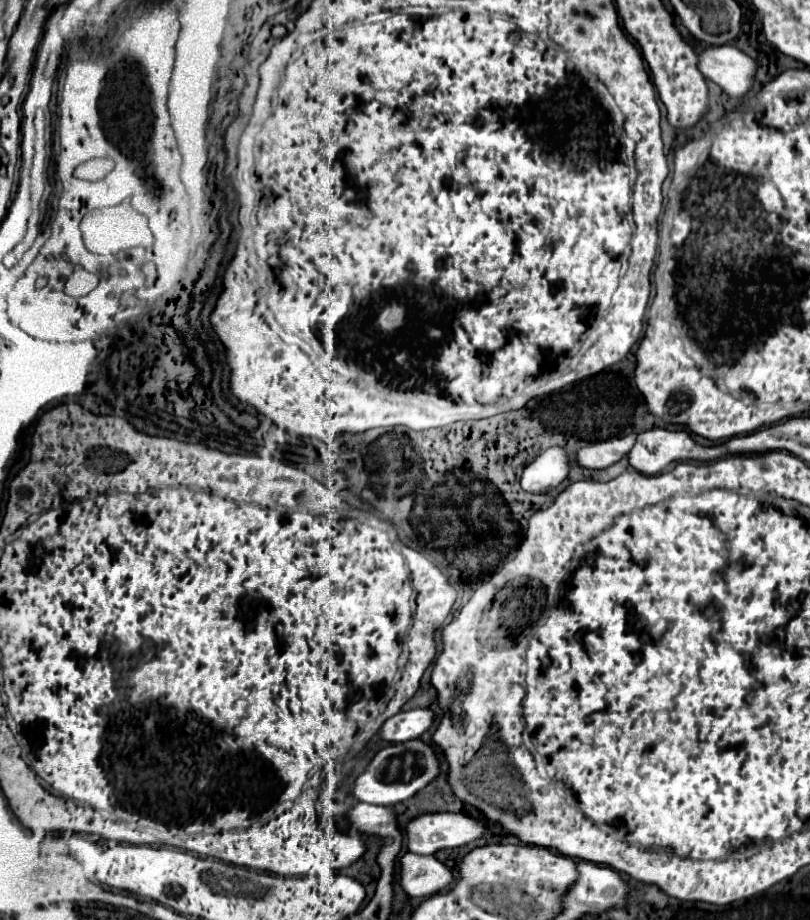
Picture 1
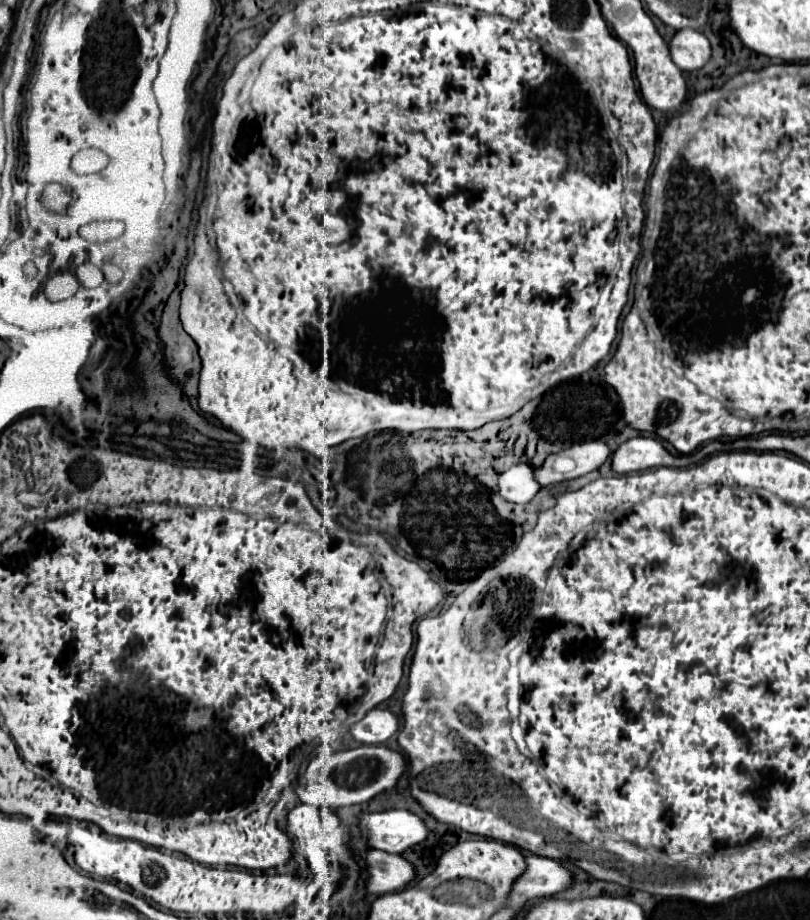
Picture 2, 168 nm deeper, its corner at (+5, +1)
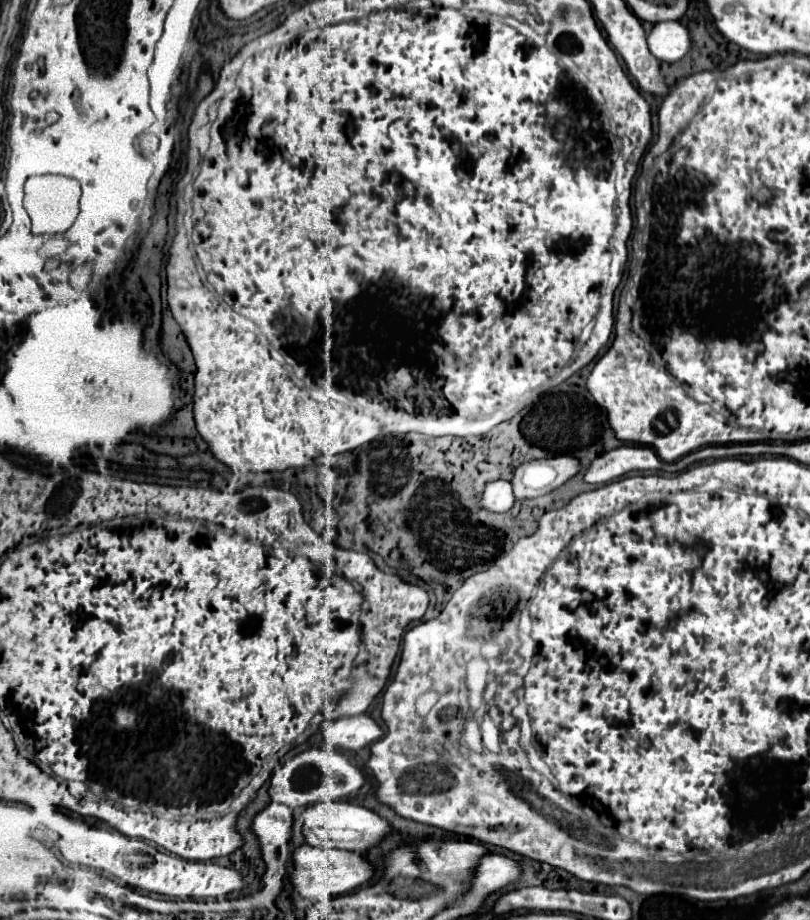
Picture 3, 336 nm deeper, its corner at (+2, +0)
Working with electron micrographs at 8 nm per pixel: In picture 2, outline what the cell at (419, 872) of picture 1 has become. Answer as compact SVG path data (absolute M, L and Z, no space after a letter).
M369 850L365 858L369 862L367 890L371 894L383 896L391 892L401 892L417 878L415 866L399 854Z

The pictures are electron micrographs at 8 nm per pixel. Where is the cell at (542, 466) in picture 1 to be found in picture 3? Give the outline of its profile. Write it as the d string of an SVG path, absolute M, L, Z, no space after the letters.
M492 481L486 485L484 495L480 499L480 507L490 511L490 513L504 513L514 505L514 495L510 491L508 481Z

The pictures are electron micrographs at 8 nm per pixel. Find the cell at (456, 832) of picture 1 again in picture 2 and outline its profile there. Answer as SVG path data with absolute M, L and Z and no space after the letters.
M387 810L377 814L363 814L361 826L367 832L371 848L403 854L407 848L427 840L431 830L409 810Z

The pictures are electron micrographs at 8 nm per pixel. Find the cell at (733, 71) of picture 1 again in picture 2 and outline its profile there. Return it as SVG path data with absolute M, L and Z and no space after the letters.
M677 30L669 46L671 46L673 62L687 72L701 70L713 56L713 48L707 36L703 36L697 30Z

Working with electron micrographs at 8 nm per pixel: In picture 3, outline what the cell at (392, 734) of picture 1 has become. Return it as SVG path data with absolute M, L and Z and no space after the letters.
M350 715L336 721L322 721L320 735L324 739L330 737L330 741L340 749L360 751L362 747L368 747L372 741L380 739L382 729L368 715Z

